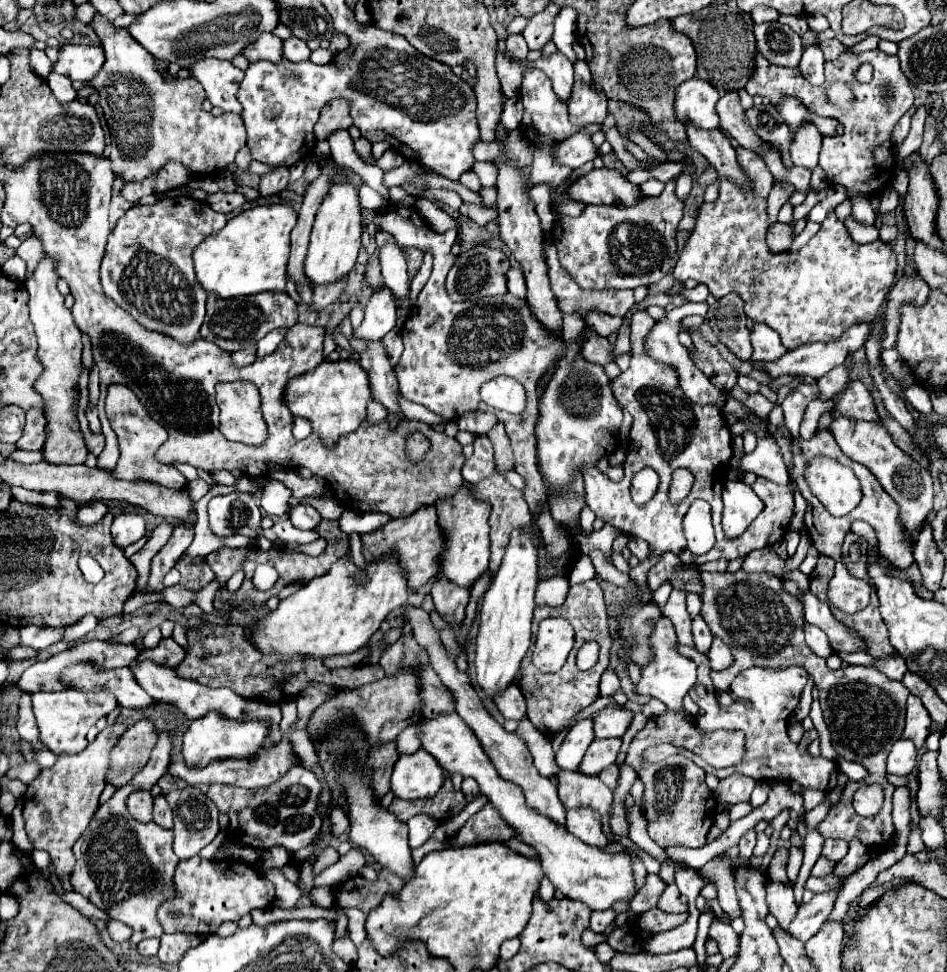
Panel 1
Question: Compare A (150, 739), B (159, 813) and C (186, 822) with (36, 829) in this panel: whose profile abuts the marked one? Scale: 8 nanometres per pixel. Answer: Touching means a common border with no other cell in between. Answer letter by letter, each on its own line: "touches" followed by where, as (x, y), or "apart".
A: touches (110, 753)
B: apart
C: apart

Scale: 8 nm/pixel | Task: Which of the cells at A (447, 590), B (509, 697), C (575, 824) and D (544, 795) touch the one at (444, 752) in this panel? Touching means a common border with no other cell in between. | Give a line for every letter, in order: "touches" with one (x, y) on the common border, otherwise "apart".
A: apart
B: apart
C: touches (580, 839)
D: touches (503, 776)

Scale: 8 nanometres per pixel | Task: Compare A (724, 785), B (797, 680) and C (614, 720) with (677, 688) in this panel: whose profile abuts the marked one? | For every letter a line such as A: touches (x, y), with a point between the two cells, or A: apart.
A: apart
B: touches (693, 661)
C: apart

